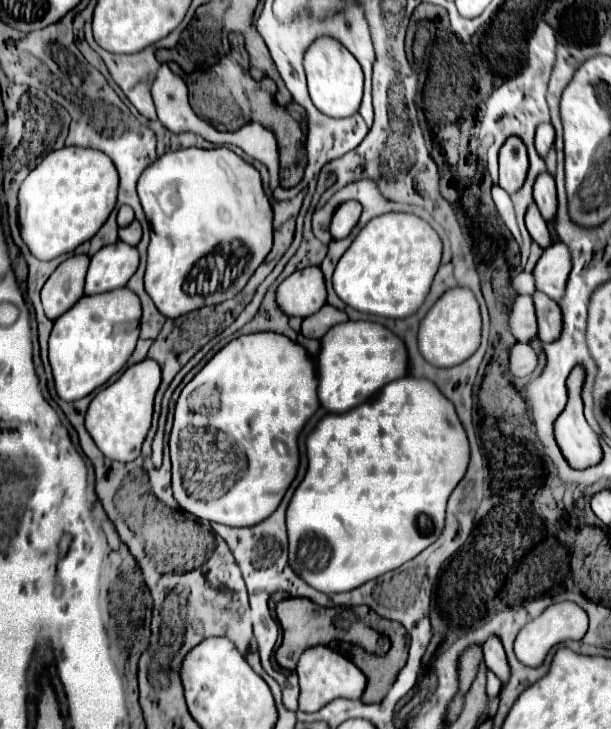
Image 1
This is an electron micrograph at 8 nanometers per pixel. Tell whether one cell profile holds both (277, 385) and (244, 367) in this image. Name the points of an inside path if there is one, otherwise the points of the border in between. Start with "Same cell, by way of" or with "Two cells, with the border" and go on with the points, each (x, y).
Same cell, by way of (241, 380)

